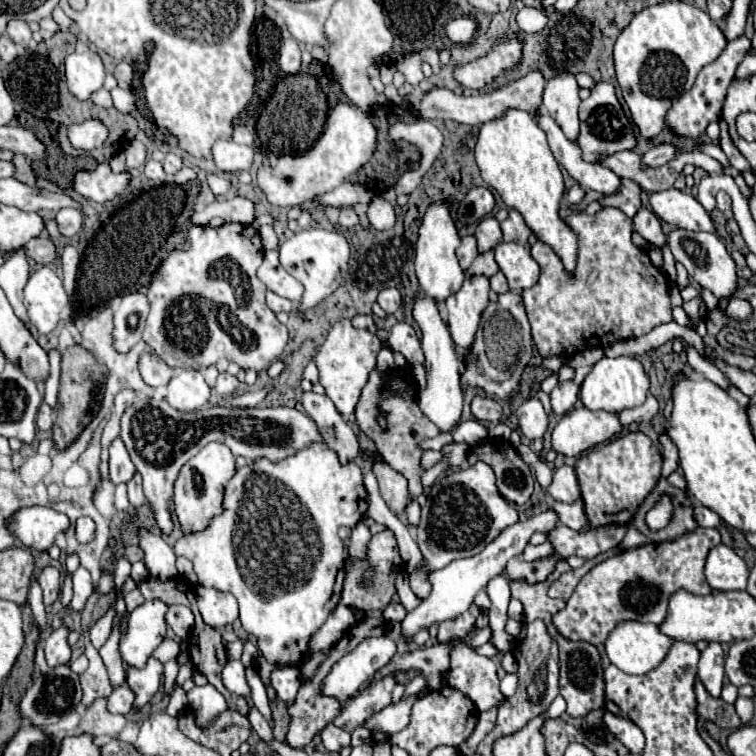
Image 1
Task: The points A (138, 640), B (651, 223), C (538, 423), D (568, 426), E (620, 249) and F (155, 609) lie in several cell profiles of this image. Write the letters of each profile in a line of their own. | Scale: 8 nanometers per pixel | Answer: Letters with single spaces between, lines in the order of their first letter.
A F
B
C
D
E

